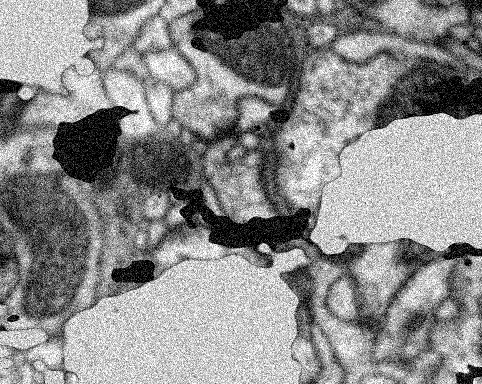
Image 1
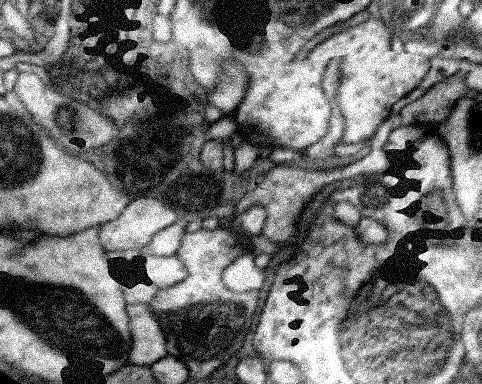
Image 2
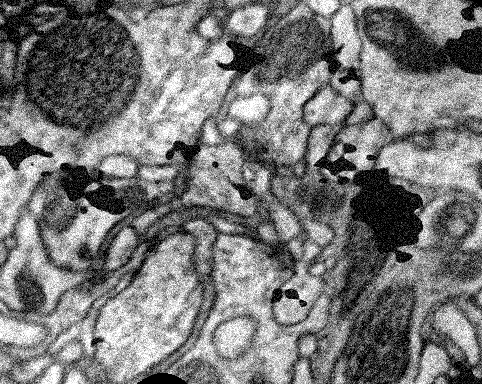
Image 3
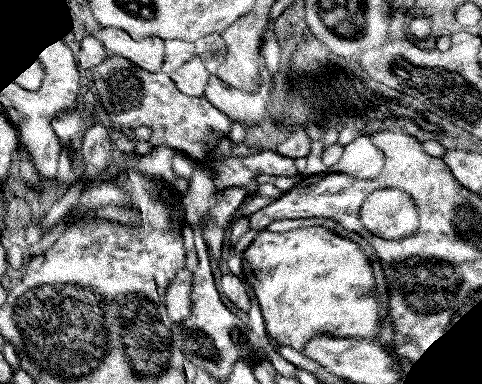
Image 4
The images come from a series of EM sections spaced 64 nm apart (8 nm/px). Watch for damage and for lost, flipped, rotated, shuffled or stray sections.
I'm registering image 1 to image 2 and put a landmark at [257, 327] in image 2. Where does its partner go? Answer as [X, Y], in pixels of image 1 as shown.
[300, 76]

